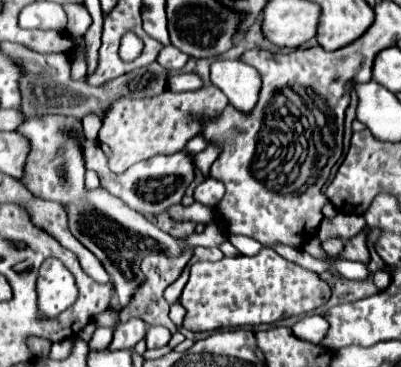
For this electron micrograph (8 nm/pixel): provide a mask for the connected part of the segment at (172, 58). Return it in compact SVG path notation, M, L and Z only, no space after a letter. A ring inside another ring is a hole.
M168 45L168 47L164 47L164 49L160 51L160 55L158 55L156 61L158 61L164 69L168 69L168 71L178 71L178 69L182 69L182 67L186 65L188 55L184 55L184 53L178 51L176 47Z

